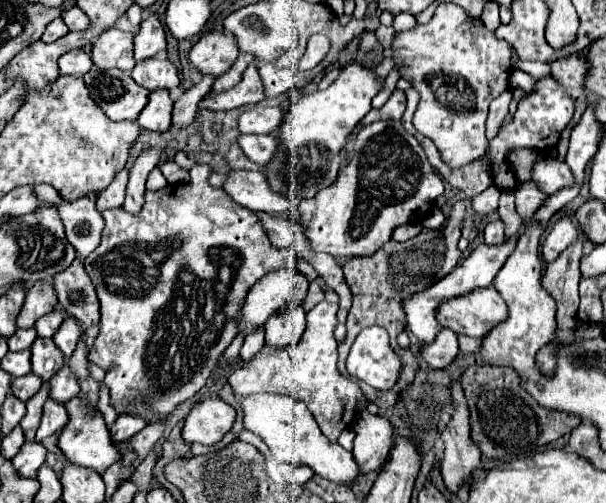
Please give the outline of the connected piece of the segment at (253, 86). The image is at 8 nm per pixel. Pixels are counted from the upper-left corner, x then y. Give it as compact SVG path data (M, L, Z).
M250 64L244 70L242 80L234 88L206 96L200 102L200 108L206 108L206 110L232 110L232 108L240 108L240 106L246 106L246 104L256 104L264 98L266 96L264 96L262 80L258 76L258 68L254 64Z

